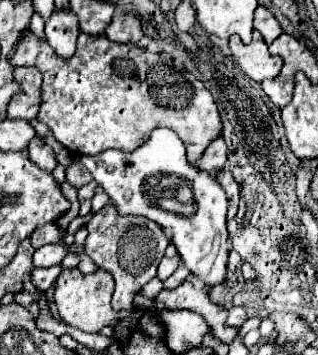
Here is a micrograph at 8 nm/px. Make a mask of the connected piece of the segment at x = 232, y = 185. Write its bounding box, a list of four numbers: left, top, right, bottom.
[216,170,238,220]

